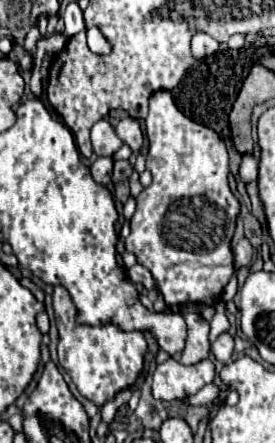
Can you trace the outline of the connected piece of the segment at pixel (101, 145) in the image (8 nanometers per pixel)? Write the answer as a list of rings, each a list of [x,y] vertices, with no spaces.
[[[97,121],[91,129],[91,143],[97,157],[113,157],[113,153],[123,145],[115,129],[107,121]]]

